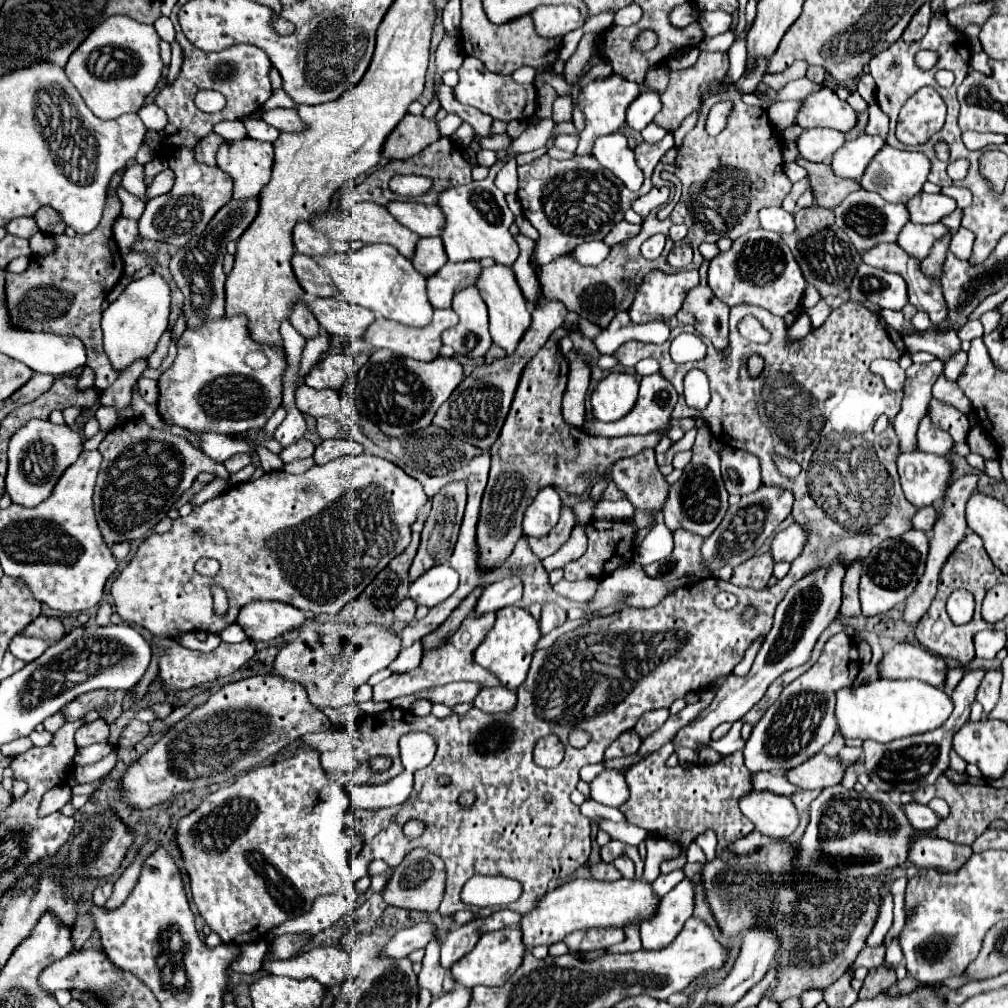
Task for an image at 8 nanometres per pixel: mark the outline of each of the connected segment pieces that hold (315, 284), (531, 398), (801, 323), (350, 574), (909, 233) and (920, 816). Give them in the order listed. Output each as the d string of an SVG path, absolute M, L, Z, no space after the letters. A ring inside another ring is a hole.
M294 253L292 269L296 273L298 283L302 285L302 289L308 295L312 295L312 297L334 297L336 295L336 289L334 289L330 277L322 271L322 267L318 265L318 261L314 257Z
M554 335L544 343L544 349L528 365L520 377L510 413L502 427L498 441L492 445L492 467L486 493L482 499L478 521L478 549L484 567L498 567L512 553L514 543L522 535L522 515L542 487L558 485L560 489L582 495L588 487L584 473L602 475L620 457L632 457L642 449L654 449L668 431L647 435L616 437L590 437L578 427L562 419L560 403L568 381L568 359L558 351Z
M800 313L800 315L796 315L796 321L792 323L792 327L790 327L790 331L788 331L788 337L790 337L790 339L800 339L800 337L804 337L810 329L812 329L810 317L808 317L806 313Z
M344 455L326 465L314 465L302 475L290 475L286 471L264 473L256 481L228 487L218 497L198 505L190 515L176 517L170 531L148 535L110 587L114 611L126 623L172 639L188 631L220 633L254 599L276 599L302 611L312 611L314 615L334 615L348 601L356 599L408 547L410 527L426 501L428 497L416 479L394 463L374 455ZM308 485L314 487L312 493L304 491ZM202 557L220 561L220 573L216 577L202 577L194 571L194 563ZM212 585L220 585L228 595L228 613L224 615L214 613Z
M906 223L904 229L900 231L900 237L898 237L898 245L910 255L910 257L916 257L916 259L924 259L928 257L930 249L932 249L932 243L936 239L940 239L942 235L946 235L948 229L942 225L942 223L936 223L936 225L916 225L916 223Z
M910 801L910 803L902 803L900 809L904 809L904 815L908 817L908 821L914 829L920 829L920 831L934 829L940 823L940 819L934 815L934 811L928 805Z

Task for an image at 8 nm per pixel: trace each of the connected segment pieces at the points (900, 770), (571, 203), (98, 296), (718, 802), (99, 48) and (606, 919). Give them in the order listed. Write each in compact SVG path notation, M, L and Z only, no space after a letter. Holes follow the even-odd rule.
M968 671L962 677L962 681L952 691L954 711L948 717L948 721L944 721L944 725L940 725L940 729L934 729L932 733L902 737L898 741L890 741L890 743L864 741L864 759L866 759L864 767L866 767L866 773L870 775L870 779L878 785L878 789L882 789L882 791L898 789L898 791L914 793L922 785L932 785L948 769L948 753L952 749L952 737L968 719L970 705L976 699L976 689L978 689L984 673L986 671Z
M668 133L658 143L640 143L636 153L636 163L644 173L644 183L640 191L630 191L618 177L612 177L608 169L604 169L596 157L572 157L568 161L558 161L548 155L538 157L528 165L518 167L518 199L522 203L524 217L538 229L540 237L534 247L534 263L546 265L554 261L558 255L574 251L578 245L588 241L602 241L608 231L624 219L624 213L630 209L632 201L646 195L652 189L652 173L662 159L662 155L674 145L674 135ZM594 187L594 191L590 189Z
M108 197L100 225L86 235L56 235L56 247L48 255L30 257L30 265L24 273L6 273L6 295L8 311L14 325L32 331L48 331L56 335L80 337L86 347L88 361L86 365L96 371L94 387L100 391L108 389L120 373L112 369L108 355L102 345L102 303L118 279L124 275L124 261L114 243L112 225L120 215L120 199Z
M666 743L650 757L628 769L626 781L630 787L630 799L620 807L628 823L646 831L658 831L664 839L680 843L682 851L690 841L696 839L698 833L712 829L718 835L718 855L726 843L732 843L754 831L752 821L748 821L748 817L744 817L738 809L738 799L752 791L750 771L744 769L742 751L726 755L720 763L696 765L694 769L666 767L664 763L672 753L674 745Z
M124 15L108 17L108 21L100 23L96 33L90 33L88 41L70 55L64 71L96 117L116 119L124 113L136 113L162 75L158 33L154 25L144 25Z
M570 879L556 889L544 893L536 907L522 915L520 929L522 929L522 941L528 949L536 945L550 947L552 943L562 941L568 933L576 929L588 929L588 927L624 927L626 923L652 917L654 909L658 907L658 897L654 897L650 885L640 883L636 879L618 879L612 883L596 881L596 879Z

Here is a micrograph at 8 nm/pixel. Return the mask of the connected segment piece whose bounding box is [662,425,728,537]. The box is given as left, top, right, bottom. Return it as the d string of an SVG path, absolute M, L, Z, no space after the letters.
M708 425L698 427L696 441L692 447L692 461L684 467L682 477L670 485L668 503L664 503L662 509L664 523L670 531L688 529L692 533L698 533L700 537L708 537L724 519L724 513L728 509L728 493L720 475L720 455L710 447L710 441L712 433Z

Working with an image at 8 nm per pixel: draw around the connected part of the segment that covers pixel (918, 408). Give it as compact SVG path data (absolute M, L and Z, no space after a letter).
M934 359L932 363L912 365L906 369L902 409L892 421L894 431L900 439L900 453L916 451L916 429L920 419L928 411L928 403L932 399L932 385L942 373L942 367L944 365Z

